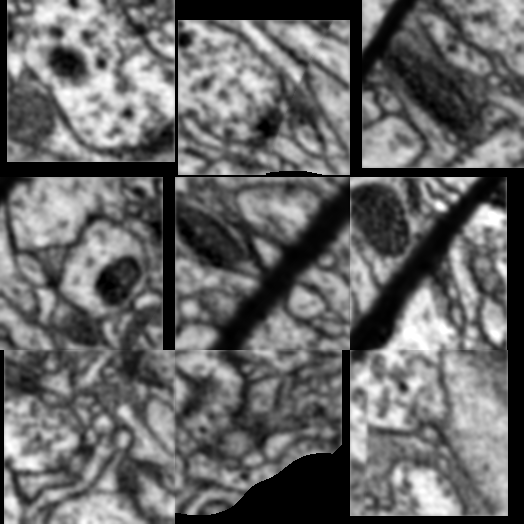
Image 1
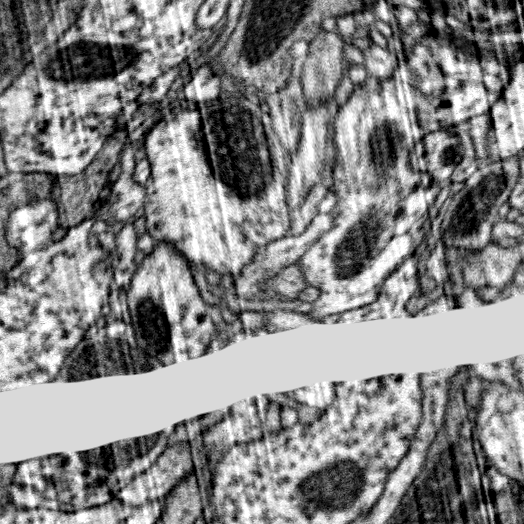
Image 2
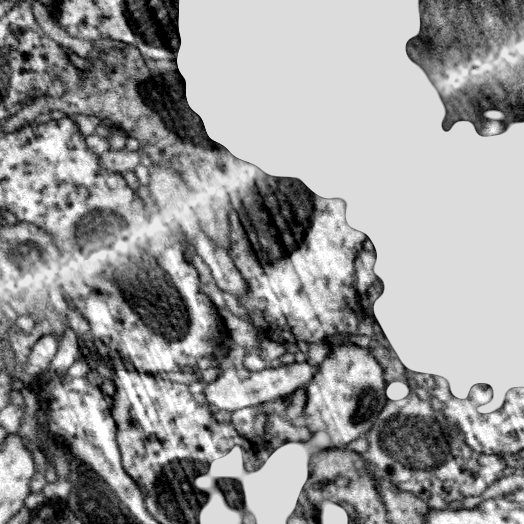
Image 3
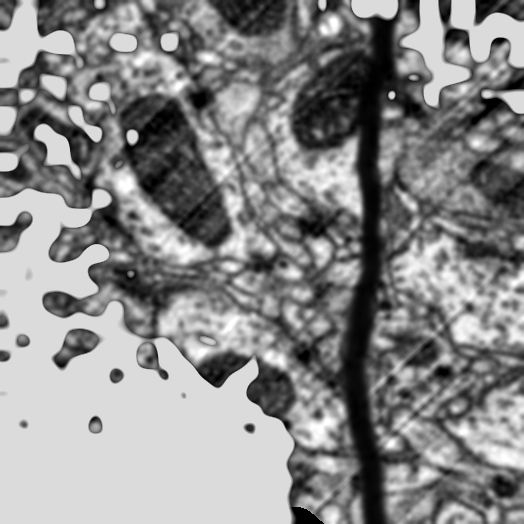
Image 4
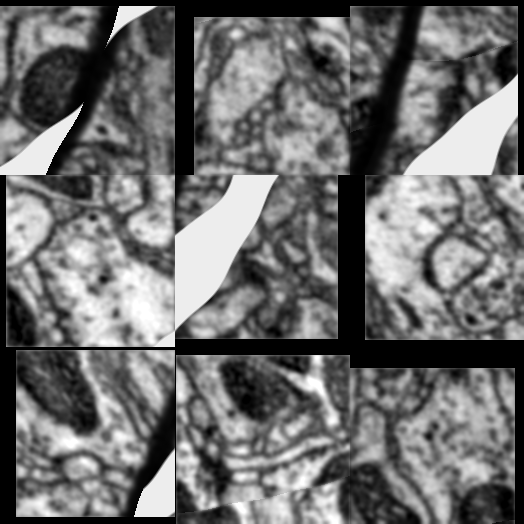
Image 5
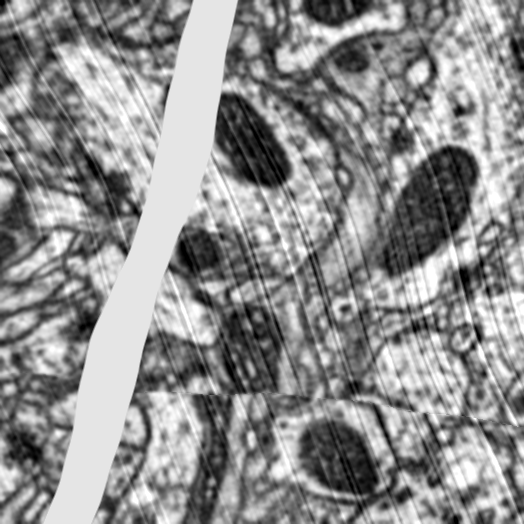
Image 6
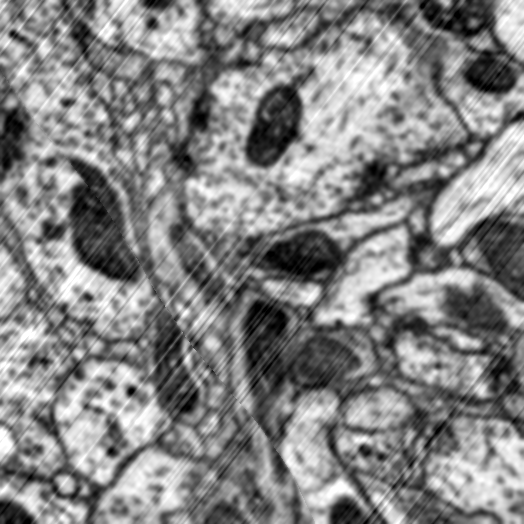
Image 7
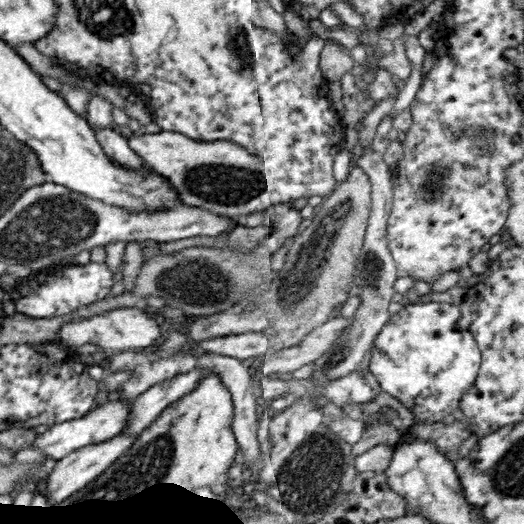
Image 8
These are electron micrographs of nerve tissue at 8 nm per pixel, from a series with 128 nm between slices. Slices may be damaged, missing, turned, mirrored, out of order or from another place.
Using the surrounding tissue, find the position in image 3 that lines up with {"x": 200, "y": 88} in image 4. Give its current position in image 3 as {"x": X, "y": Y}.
{"x": 143, "y": 197}

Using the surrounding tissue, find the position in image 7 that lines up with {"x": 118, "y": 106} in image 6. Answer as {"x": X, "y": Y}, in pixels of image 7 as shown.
{"x": 340, "y": 111}

